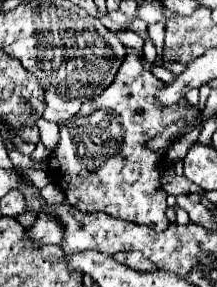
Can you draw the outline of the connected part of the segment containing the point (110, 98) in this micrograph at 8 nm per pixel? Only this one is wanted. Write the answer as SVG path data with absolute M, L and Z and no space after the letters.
M126 47L124 63L120 65L112 85L104 89L96 99L84 103L76 115L72 115L68 121L60 125L60 141L50 155L48 167L52 179L60 185L60 189L66 193L68 201L76 209L84 209L86 213L102 211L108 213L110 217L126 219L138 225L148 225L158 233L168 227L168 219L164 215L168 207L166 191L162 189L160 183L162 157L160 153L152 153L152 149L148 149L144 141L148 141L148 137L156 137L156 133L172 125L172 121L184 121L184 125L192 125L192 121L196 121L196 115L200 111L192 107L186 101L186 97L182 97L176 105L168 105L168 109L164 109L164 105L156 101L156 93L164 89L164 85L166 83L162 83L158 77L154 77L150 69L144 67L144 55L132 47Z

